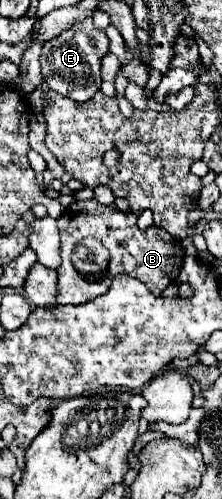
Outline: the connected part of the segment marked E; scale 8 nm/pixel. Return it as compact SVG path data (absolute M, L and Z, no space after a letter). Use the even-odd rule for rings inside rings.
M92 17L74 23L56 39L44 43L42 49L42 75L48 87L72 101L88 101L100 89L100 59L108 53L108 37L104 29L96 29Z

